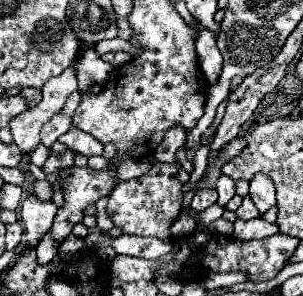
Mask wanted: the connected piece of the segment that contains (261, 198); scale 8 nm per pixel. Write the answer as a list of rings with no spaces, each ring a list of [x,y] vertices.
[[[261,173],[257,177],[253,177],[253,181],[249,185],[251,185],[249,197],[253,199],[255,207],[259,209],[261,217],[263,217],[277,203],[277,199],[275,199],[275,185],[269,181],[269,177],[265,177]]]

